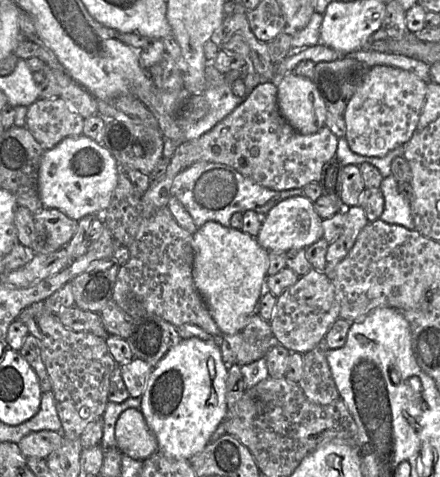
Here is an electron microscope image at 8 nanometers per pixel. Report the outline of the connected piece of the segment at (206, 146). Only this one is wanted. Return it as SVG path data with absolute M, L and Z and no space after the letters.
M272 82L261 83L209 132L194 140L175 143L177 146L164 177L152 183L142 195L142 219L152 218L159 209L167 206L175 176L197 162L228 165L274 191L303 190L307 184L320 181L324 165L335 157L338 139L326 126L312 135L302 135L295 131L279 112L276 85Z

